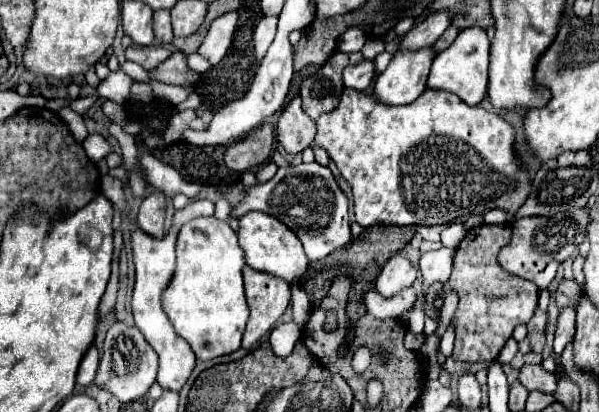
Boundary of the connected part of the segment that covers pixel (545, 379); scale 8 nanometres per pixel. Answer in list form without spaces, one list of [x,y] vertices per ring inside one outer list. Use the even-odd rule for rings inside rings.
[[[524,364],[518,374],[518,382],[528,390],[538,390],[538,392],[552,392],[556,388],[556,376],[550,372],[544,372],[538,364]]]

